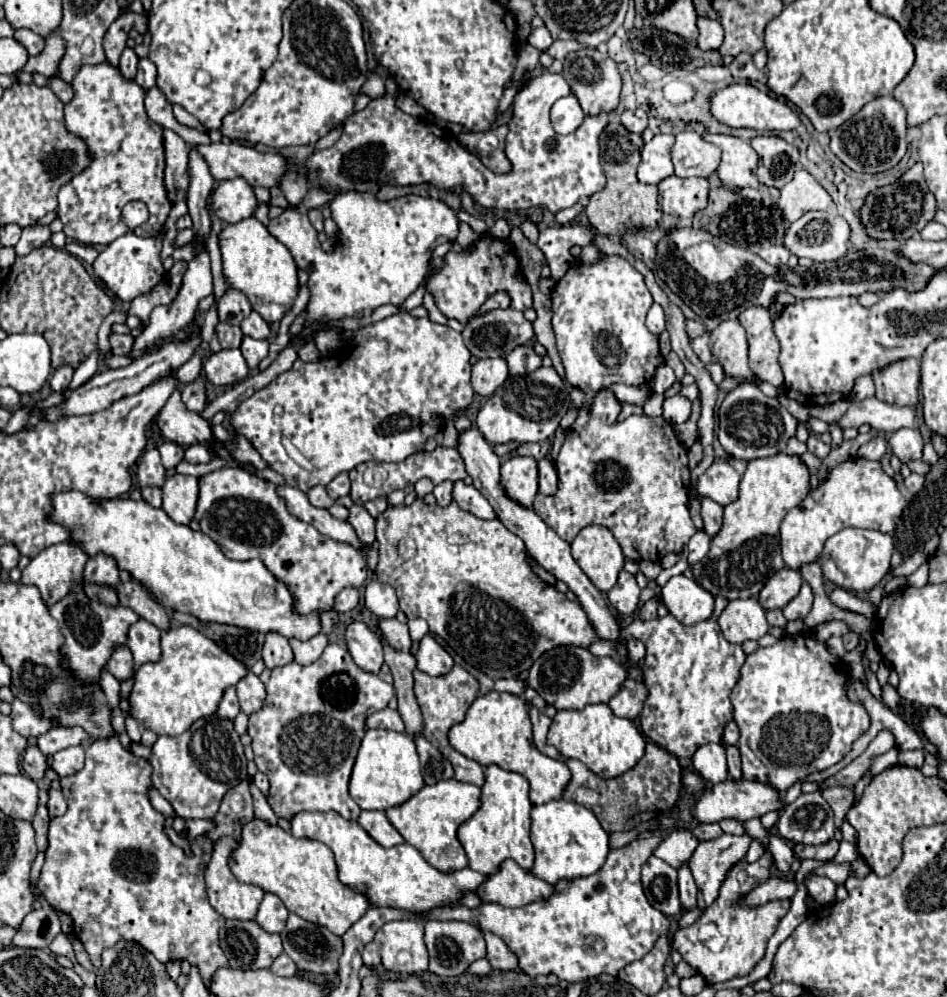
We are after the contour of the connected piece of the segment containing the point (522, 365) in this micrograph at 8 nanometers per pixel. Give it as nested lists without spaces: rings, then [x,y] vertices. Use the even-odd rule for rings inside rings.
[[[527,345],[523,347],[515,347],[507,357],[505,357],[507,365],[509,365],[509,373],[511,375],[525,375],[529,371],[537,371],[537,367],[541,367],[541,357]]]

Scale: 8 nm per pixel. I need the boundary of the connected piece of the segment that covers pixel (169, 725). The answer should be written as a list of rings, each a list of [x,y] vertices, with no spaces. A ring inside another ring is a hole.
[[[171,627],[161,635],[161,659],[143,663],[135,673],[135,683],[129,693],[131,713],[157,735],[181,735],[199,717],[209,717],[217,711],[223,691],[247,675],[247,667],[225,653],[217,643],[201,635],[193,627]]]

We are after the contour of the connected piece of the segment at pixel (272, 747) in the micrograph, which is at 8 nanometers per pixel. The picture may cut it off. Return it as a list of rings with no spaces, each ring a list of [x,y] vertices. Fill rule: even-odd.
[[[329,643],[327,649],[323,651],[323,655],[311,663],[311,665],[299,665],[295,661],[287,663],[285,667],[275,667],[269,681],[267,681],[267,697],[265,697],[265,703],[261,707],[261,711],[255,711],[253,715],[249,715],[249,735],[253,737],[253,753],[255,753],[255,763],[257,763],[257,769],[261,773],[265,773],[269,777],[269,783],[271,783],[271,789],[269,789],[269,805],[273,807],[273,811],[277,813],[277,817],[285,817],[285,819],[291,819],[295,813],[299,811],[337,811],[341,817],[345,819],[357,819],[359,813],[361,813],[361,807],[349,797],[349,791],[347,791],[347,779],[351,777],[351,769],[353,769],[353,763],[355,763],[355,757],[357,757],[357,751],[359,751],[359,745],[361,745],[361,739],[365,735],[365,719],[373,713],[373,711],[379,711],[379,709],[385,709],[387,703],[395,697],[395,687],[391,683],[385,683],[383,679],[379,679],[377,675],[373,673],[367,673],[367,671],[361,671],[349,651],[343,647],[343,645],[337,645],[337,643]]]

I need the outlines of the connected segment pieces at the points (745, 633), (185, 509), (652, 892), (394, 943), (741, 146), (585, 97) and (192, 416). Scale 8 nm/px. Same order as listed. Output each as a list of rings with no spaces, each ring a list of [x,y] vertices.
[[[757,599],[731,601],[717,621],[725,639],[731,643],[761,639],[769,631],[765,609],[757,603]]]
[[[193,475],[167,477],[163,483],[163,509],[165,513],[181,525],[187,525],[195,515],[195,505],[199,497],[199,479]]]
[[[649,857],[643,871],[641,881],[645,889],[645,897],[649,903],[661,913],[673,917],[681,911],[679,891],[677,891],[677,871],[657,857]]]
[[[403,919],[385,923],[375,943],[379,947],[383,967],[397,975],[419,975],[427,971],[429,955],[423,943],[423,921]]]
[[[703,135],[709,143],[715,143],[721,151],[721,165],[717,169],[717,175],[727,189],[737,189],[737,187],[753,187],[759,189],[759,179],[755,175],[757,171],[757,153],[749,145],[749,141],[743,141],[739,137],[731,135]]]
[[[583,47],[575,53],[569,53],[565,57],[565,69],[563,77],[571,87],[571,93],[579,99],[585,115],[599,115],[599,113],[611,113],[619,105],[619,93],[621,93],[621,75],[617,71],[617,63],[593,47]]]
[[[173,391],[173,395],[167,399],[167,403],[163,405],[159,417],[157,417],[157,425],[161,429],[161,435],[167,441],[173,441],[181,447],[189,447],[195,443],[209,443],[209,451],[225,461],[234,461],[242,468],[254,473],[256,468],[250,463],[238,462],[225,447],[223,443],[219,443],[213,435],[211,423],[207,419],[203,419],[199,413],[193,413],[185,407],[185,403],[181,401],[181,391]]]

